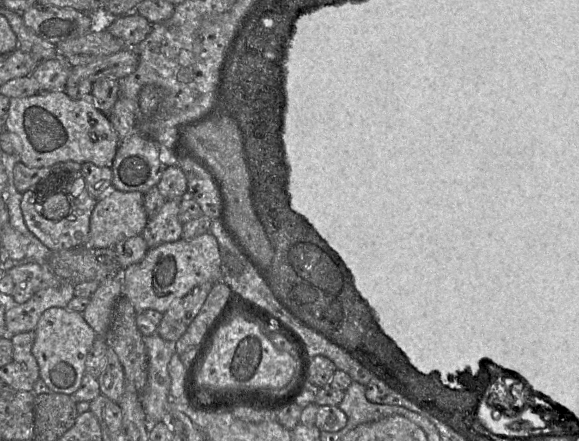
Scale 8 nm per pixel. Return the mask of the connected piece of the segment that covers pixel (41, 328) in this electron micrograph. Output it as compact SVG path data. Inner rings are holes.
M52 307L42 314L35 328L32 354L37 361L40 378L52 392L71 396L78 390L85 374L86 357L96 337L81 313Z

